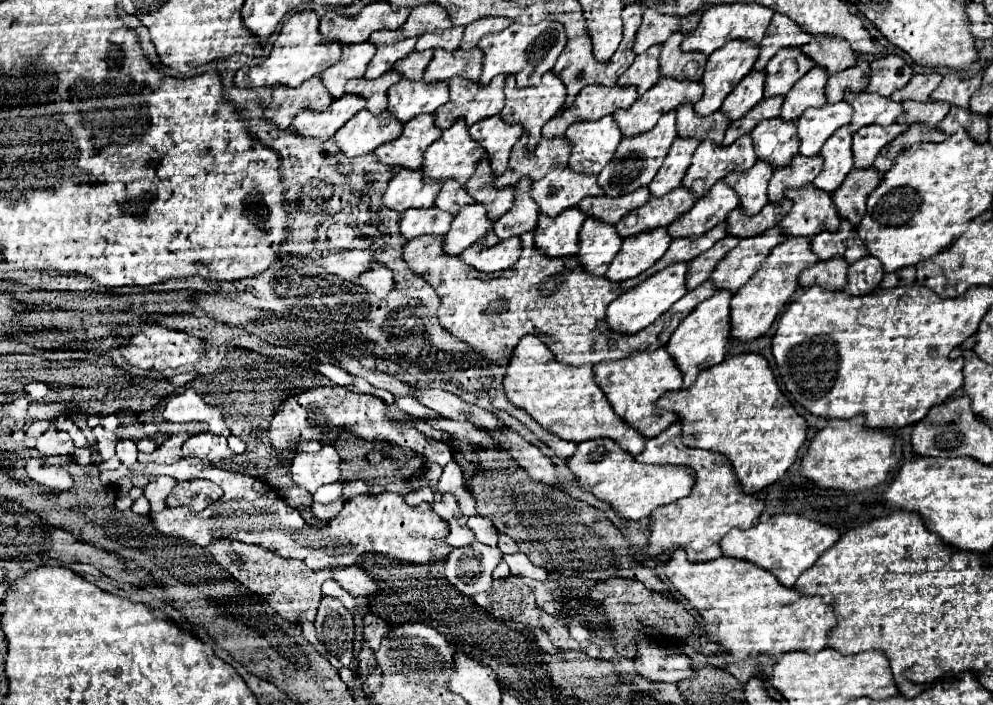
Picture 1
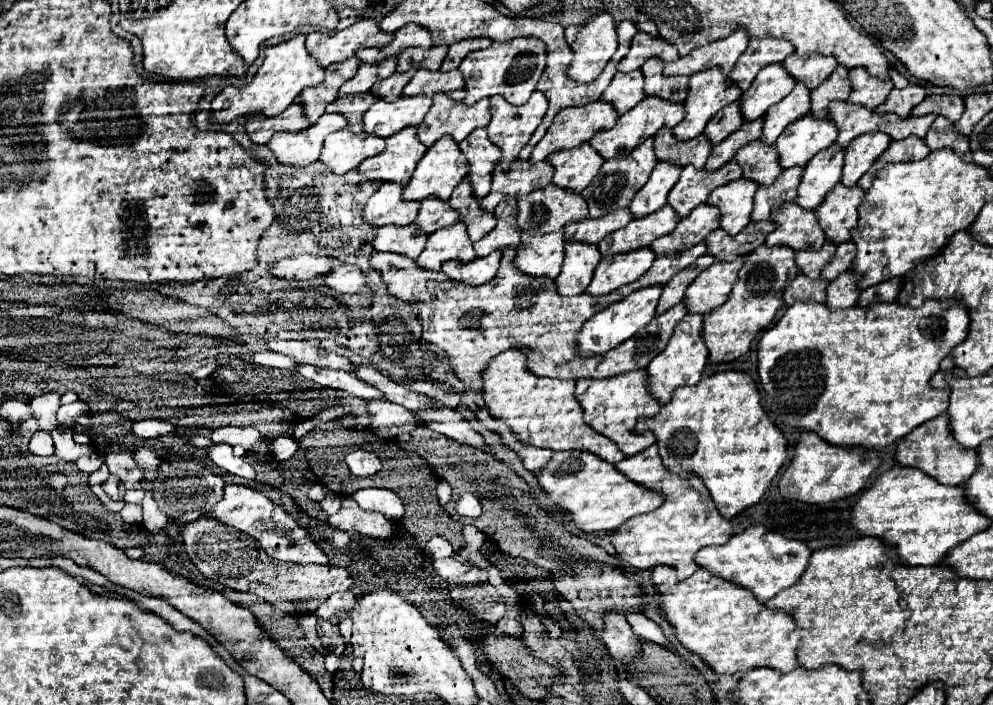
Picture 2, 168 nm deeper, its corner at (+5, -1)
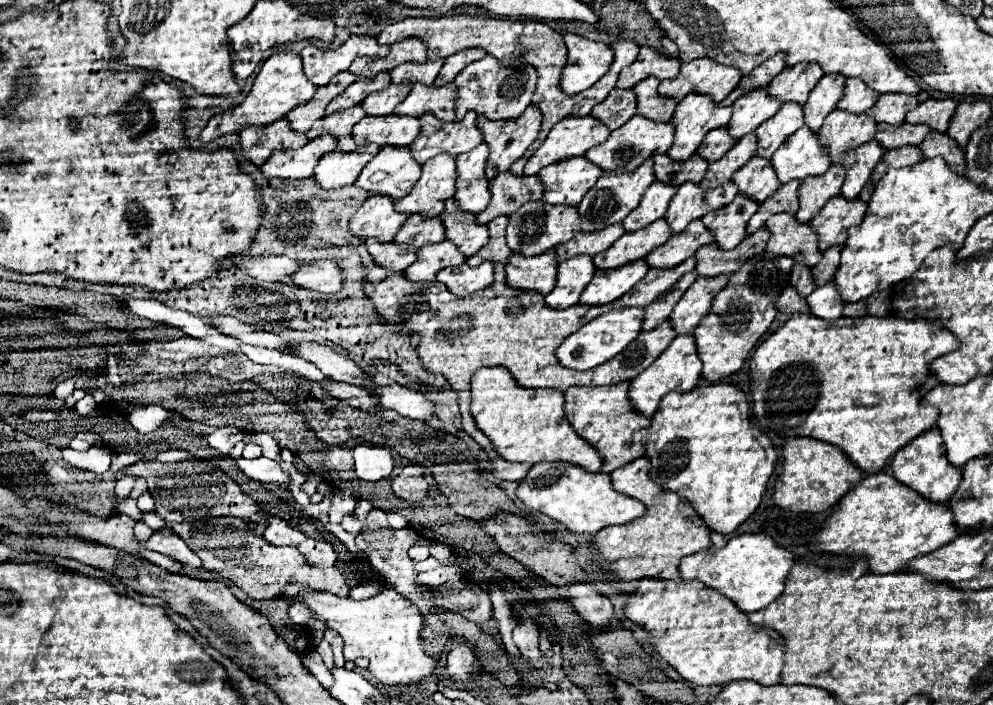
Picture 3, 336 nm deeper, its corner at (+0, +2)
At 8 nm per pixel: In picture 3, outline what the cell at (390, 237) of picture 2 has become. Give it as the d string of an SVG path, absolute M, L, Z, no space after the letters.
M366 240L364 242L372 260L382 266L388 268L390 272L402 272L406 270L412 262L414 262L414 248L402 248L402 244L378 244L376 240Z

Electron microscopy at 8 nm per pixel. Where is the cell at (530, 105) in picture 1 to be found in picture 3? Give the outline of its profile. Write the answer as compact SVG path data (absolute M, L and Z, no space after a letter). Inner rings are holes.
M530 106L526 112L514 120L498 120L488 122L484 116L478 116L478 128L482 132L482 140L486 140L490 148L490 156L486 162L486 178L494 180L494 176L508 172L512 162L524 156L528 146L538 138L542 114L538 108ZM502 130L512 130L510 134L502 134Z

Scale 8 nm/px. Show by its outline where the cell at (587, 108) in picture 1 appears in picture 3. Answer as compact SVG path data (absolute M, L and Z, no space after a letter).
M592 116L560 120L552 130L548 140L532 154L524 166L524 176L534 176L540 168L562 162L564 158L584 156L592 146L606 142L610 132L598 124Z

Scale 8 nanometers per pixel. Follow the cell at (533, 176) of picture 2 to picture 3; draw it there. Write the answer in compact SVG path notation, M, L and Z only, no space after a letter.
M506 172L502 176L496 176L490 182L490 194L492 194L492 200L490 200L488 208L476 216L476 224L490 224L498 216L510 216L512 212L516 212L522 204L526 204L530 200L540 200L542 184L538 184L538 176L512 176L510 172Z

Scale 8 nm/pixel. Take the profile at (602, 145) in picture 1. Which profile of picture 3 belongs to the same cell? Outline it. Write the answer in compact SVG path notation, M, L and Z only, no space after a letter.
M586 158L564 160L562 164L542 168L542 172L538 172L544 186L542 202L578 206L600 176L602 172L598 172L598 168L594 168L594 164L590 164Z

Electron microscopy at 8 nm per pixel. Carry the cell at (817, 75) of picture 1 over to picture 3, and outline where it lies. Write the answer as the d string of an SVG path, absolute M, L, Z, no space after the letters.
M784 104L776 116L766 120L754 134L758 138L756 154L762 158L772 158L772 154L780 148L780 144L792 136L798 128L804 126L804 112L798 104Z

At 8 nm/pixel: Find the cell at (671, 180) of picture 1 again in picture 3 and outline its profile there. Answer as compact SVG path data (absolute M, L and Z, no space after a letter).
M652 182L650 188L646 190L646 194L642 196L638 208L634 212L630 212L630 216L626 216L626 220L622 222L626 232L636 232L648 224L652 224L654 220L660 220L666 214L666 208L672 200L672 196L676 194L678 188L670 188L668 184L658 184Z

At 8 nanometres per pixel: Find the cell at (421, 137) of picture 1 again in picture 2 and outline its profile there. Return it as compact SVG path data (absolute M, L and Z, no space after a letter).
M405 127L387 137L387 149L365 159L359 165L359 171L371 181L395 181L407 185L415 165L425 153L427 147L417 139L417 127Z

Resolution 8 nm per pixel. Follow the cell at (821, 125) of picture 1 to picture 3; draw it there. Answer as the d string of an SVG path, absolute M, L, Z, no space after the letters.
M802 126L784 140L784 144L774 152L770 164L776 170L780 184L786 184L790 180L804 180L806 176L822 176L828 170L830 160L826 160L818 136Z

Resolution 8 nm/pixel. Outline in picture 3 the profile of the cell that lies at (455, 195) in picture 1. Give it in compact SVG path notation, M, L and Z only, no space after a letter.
M408 216L408 220L394 236L396 244L408 244L416 250L426 244L436 244L440 240L442 240L442 222L438 218L422 220L422 216Z

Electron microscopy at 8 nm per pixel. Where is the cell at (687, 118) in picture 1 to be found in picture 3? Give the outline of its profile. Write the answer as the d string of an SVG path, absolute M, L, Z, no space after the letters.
M654 154L654 176L658 182L680 186L684 182L700 184L708 168L708 162L700 160L696 154L686 162L672 162L666 154Z

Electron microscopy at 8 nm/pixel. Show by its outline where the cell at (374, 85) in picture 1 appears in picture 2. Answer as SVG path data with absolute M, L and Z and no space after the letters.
M363 93L363 95L349 95L349 97L339 97L333 103L329 103L327 113L341 111L349 119L349 127L355 133L363 131L363 115L365 111L377 101L377 95L373 93Z

